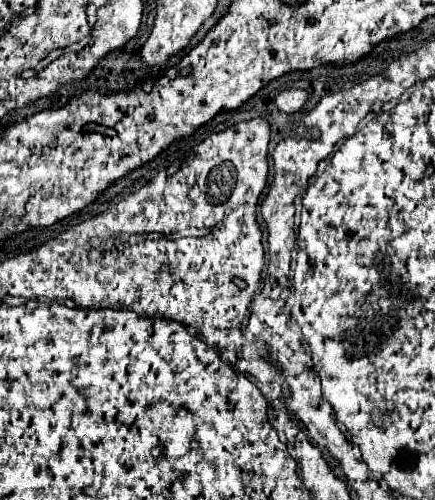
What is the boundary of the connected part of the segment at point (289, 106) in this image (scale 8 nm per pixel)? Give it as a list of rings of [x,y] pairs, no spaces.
[[[283,89],[275,97],[275,103],[285,113],[297,113],[307,103],[307,99],[309,99],[309,93],[305,89]]]

